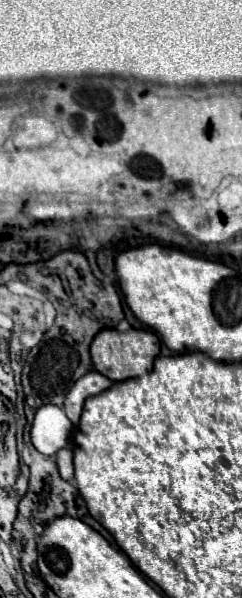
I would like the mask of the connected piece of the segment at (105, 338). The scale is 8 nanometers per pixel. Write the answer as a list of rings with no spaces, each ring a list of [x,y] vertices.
[[[102,329],[92,341],[90,353],[96,371],[112,381],[124,381],[152,371],[152,363],[160,355],[160,339],[156,337],[156,333],[146,329],[128,329],[124,333],[116,329]]]

